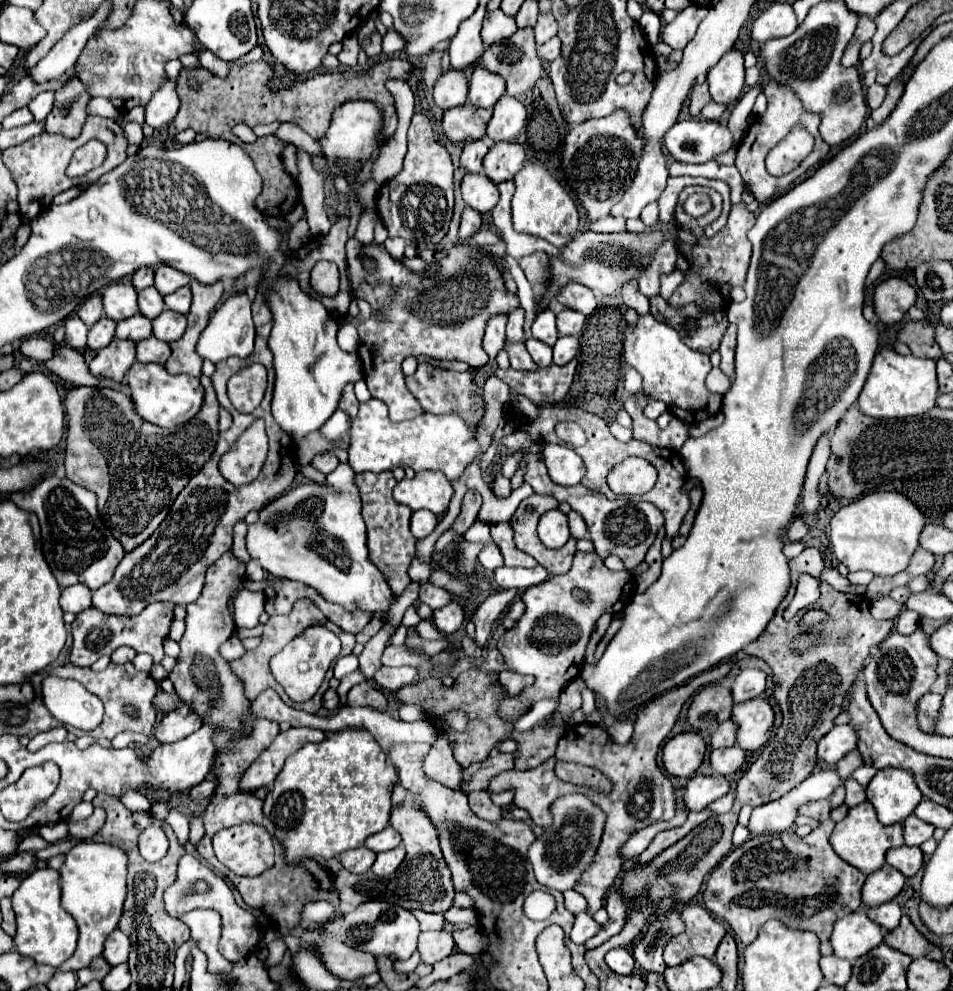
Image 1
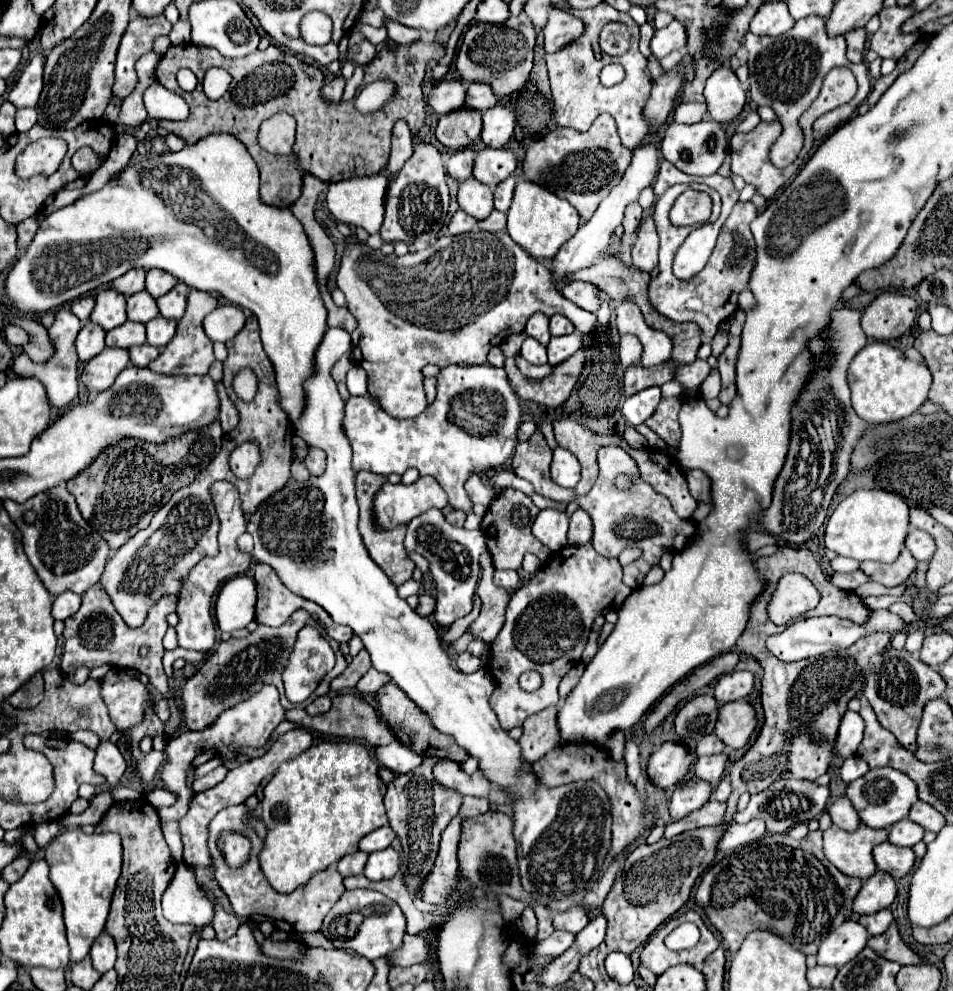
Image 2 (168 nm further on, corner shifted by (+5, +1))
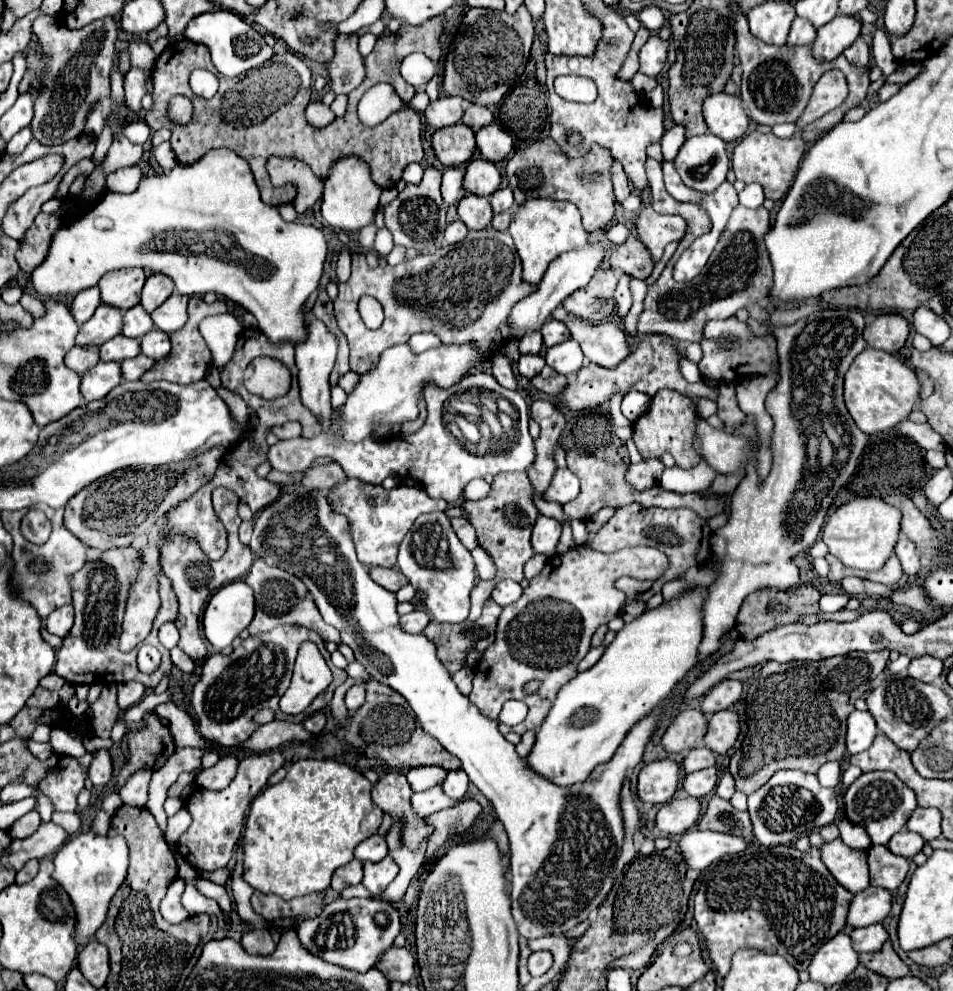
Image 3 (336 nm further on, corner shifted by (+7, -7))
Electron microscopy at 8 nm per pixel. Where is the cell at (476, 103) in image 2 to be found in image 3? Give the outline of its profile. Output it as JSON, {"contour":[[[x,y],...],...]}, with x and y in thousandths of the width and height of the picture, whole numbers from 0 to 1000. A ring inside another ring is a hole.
{"contour":[[[491,105],[489,111],[487,111],[487,117],[485,117],[485,123],[495,127],[497,131],[504,131],[506,127],[514,125],[518,121],[516,113],[510,109],[510,107],[504,107],[504,105]]]}

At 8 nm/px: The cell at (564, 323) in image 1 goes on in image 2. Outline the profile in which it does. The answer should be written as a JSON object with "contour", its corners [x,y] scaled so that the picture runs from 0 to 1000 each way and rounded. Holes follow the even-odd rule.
{"contour":[[[581,317],[581,319],[577,321],[577,337],[579,337],[579,339],[592,339],[592,337],[598,337],[598,335],[602,335],[598,323],[594,323],[594,321],[588,319],[588,317]]]}

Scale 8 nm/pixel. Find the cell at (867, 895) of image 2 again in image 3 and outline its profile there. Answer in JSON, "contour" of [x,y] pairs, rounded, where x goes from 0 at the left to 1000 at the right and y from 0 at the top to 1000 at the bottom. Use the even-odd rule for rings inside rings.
{"contour":[[[911,894],[909,898],[896,904],[890,920],[890,934],[905,936],[921,932],[934,922],[934,916],[936,916],[936,902],[928,896]]]}

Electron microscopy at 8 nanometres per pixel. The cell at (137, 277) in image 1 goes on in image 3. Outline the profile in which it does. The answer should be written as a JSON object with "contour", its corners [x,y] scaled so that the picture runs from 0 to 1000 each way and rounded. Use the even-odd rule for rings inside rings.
{"contour":[[[149,270],[139,272],[122,272],[111,276],[103,291],[107,295],[107,305],[122,309],[126,313],[134,313],[147,305],[147,295],[153,285],[153,274]]]}

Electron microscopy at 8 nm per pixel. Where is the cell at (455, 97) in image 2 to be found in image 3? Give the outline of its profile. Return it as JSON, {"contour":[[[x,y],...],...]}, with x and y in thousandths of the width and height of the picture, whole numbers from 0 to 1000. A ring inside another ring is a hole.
{"contour":[[[462,97],[460,101],[451,103],[449,109],[445,111],[447,123],[458,131],[483,123],[485,115],[487,115],[487,101],[483,97]]]}

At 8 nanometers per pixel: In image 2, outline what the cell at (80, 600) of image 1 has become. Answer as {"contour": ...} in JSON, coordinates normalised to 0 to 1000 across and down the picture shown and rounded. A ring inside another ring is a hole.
{"contour":[[[67,597],[67,599],[59,601],[55,607],[57,626],[69,626],[71,622],[76,622],[84,614],[84,607],[86,607],[86,601],[82,601],[78,597]]]}

